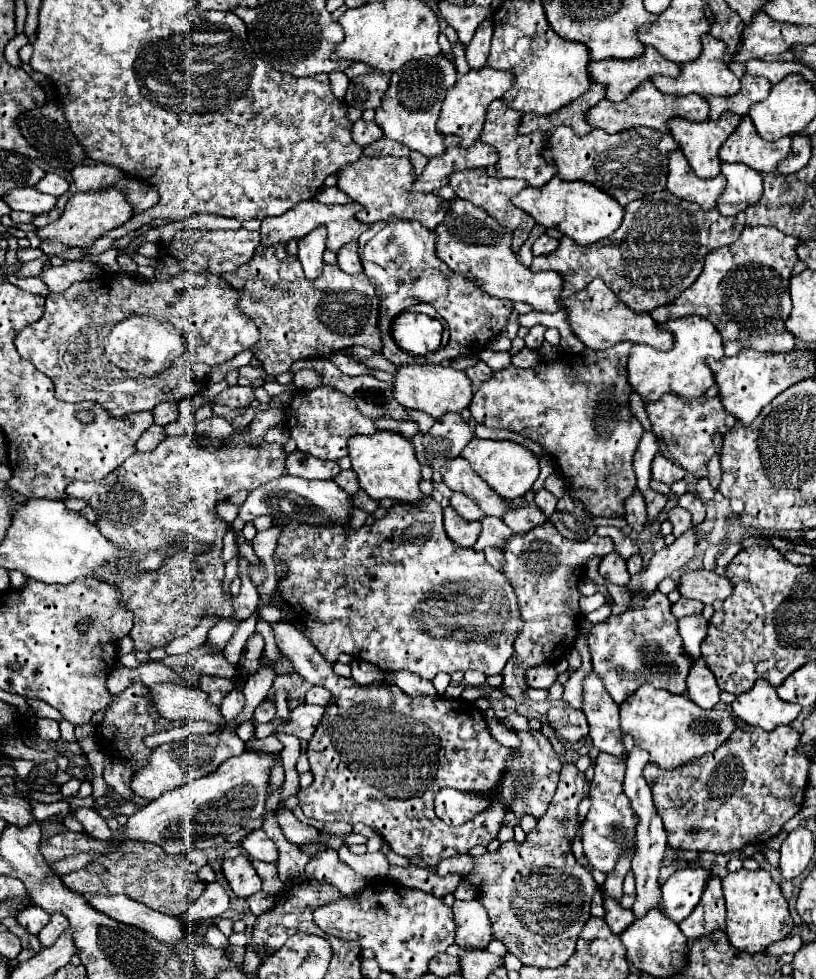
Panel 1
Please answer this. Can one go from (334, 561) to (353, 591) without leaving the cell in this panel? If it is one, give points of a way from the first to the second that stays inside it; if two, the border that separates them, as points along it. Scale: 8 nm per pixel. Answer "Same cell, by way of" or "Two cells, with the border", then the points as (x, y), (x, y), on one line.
Same cell, by way of (349, 571)

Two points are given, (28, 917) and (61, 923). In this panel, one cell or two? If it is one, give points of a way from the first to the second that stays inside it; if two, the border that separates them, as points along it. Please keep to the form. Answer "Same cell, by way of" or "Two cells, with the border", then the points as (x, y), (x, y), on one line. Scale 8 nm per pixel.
Two cells, with the border (37, 936), (38, 932), (41, 932), (42, 928), (44, 928), (44, 926), (49, 922), (51, 913)

